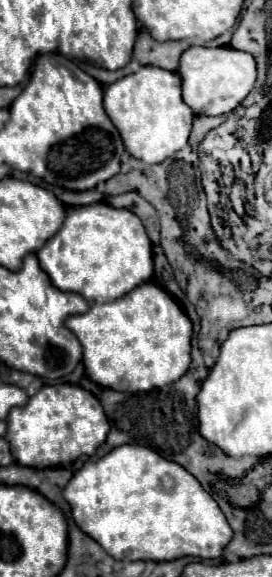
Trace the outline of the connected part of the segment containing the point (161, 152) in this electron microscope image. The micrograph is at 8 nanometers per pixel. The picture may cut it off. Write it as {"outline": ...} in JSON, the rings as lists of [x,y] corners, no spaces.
{"outline":[[[143,66],[141,70],[109,84],[103,94],[103,106],[119,130],[125,150],[145,164],[159,164],[185,148],[195,118],[193,110],[181,100],[181,78],[175,72],[155,66]]]}

